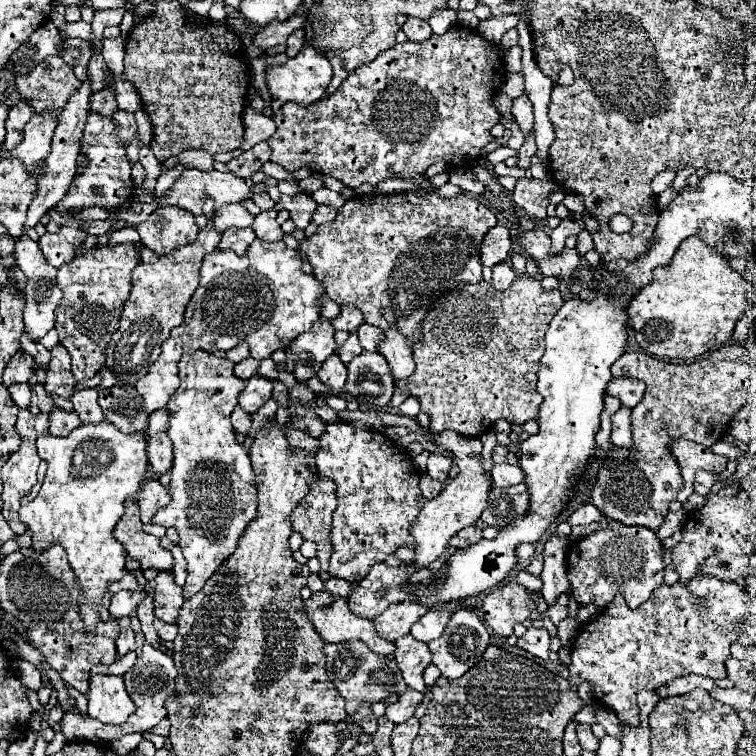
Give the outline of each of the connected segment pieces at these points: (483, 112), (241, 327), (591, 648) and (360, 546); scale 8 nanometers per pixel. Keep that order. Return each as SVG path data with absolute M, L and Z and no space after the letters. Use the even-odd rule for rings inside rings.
M456 25L452 29L448 29L444 35L432 35L428 41L422 41L422 43L414 43L414 41L406 41L402 45L394 45L390 47L388 51L382 51L376 59L372 59L370 63L364 63L360 65L358 69L354 69L348 79L326 99L314 103L314 105L296 105L296 103L284 103L278 111L272 113L272 119L276 121L278 129L276 133L268 139L268 145L272 149L272 157L270 161L272 163L278 163L282 165L286 171L296 171L300 167L312 167L312 171L316 173L322 173L322 175L330 175L334 179L338 179L340 183L344 183L346 187L352 187L356 189L358 185L362 183L372 183L372 185L378 185L380 181L384 179L392 179L392 177L402 177L402 179L408 179L408 177L414 177L414 175L424 175L426 169L430 165L434 165L436 161L446 161L448 165L452 167L458 167L458 165L468 165L470 161L474 161L482 147L488 145L492 141L492 135L490 135L490 129L500 121L500 115L492 103L494 99L494 93L500 89L502 85L502 79L504 79L504 59L502 59L502 53L500 49L496 51L496 47L486 41L482 35L478 35L474 29L468 29L468 27L462 27L462 25Z
M254 239L254 245L244 255L232 251L208 253L200 271L200 287L186 307L182 325L172 329L160 357L146 377L136 383L136 391L146 403L146 413L166 407L170 395L178 389L178 361L182 353L198 349L208 353L228 351L246 341L252 357L264 359L278 349L286 349L290 341L308 331L320 317L314 301L324 295L324 287L316 277L304 275L300 265L300 253L282 241L268 243Z
M700 575L688 583L662 583L648 601L630 609L624 601L622 593L616 593L614 601L604 607L602 615L584 623L574 645L572 645L572 661L570 661L570 681L572 685L580 685L584 681L590 683L594 699L600 705L612 709L618 719L630 727L640 725L636 695L642 689L654 691L660 685L688 675L704 675L712 679L724 679L726 669L724 661L730 657L730 643L734 643L744 631L746 621L746 593L748 589L734 581L720 581L716 577Z
M336 421L326 425L326 433L320 437L320 451L316 453L318 475L322 479L332 479L338 491L338 509L334 511L332 521L332 557L330 557L330 575L342 577L350 583L358 583L368 575L374 563L384 563L400 547L414 549L414 539L410 527L416 521L426 499L418 487L418 471L412 465L412 459L394 451L396 443L390 441L380 431L360 431L350 423Z

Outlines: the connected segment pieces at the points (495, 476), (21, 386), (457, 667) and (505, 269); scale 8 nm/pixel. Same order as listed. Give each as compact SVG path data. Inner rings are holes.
M508 463L494 465L490 473L494 487L512 487L524 481L524 471L520 469L520 465L508 465Z
M16 383L16 385L12 385L8 391L10 391L12 401L14 401L20 409L30 407L30 397L32 397L32 391L30 391L30 385L28 385L28 383Z
M462 609L462 611L454 611L450 615L450 621L448 621L444 633L438 639L430 641L428 649L432 653L432 663L442 671L442 675L446 679L458 679L472 665L476 665L480 661L480 657L488 645L490 645L490 635L486 631L486 627L482 625L482 621L476 617L476 613Z
M508 261L492 267L492 285L496 289L506 289L514 277L516 277L516 271L510 267Z

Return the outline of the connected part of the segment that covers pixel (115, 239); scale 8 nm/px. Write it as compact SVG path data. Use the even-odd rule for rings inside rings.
M124 227L124 229L118 229L118 231L110 237L108 245L110 245L110 247L114 247L114 245L118 245L118 243L126 243L126 241L142 243L142 241L140 241L140 235L138 235L138 231L136 231L134 227Z

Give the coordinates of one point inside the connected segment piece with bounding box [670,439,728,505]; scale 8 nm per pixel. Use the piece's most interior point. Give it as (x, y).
(691, 456)

